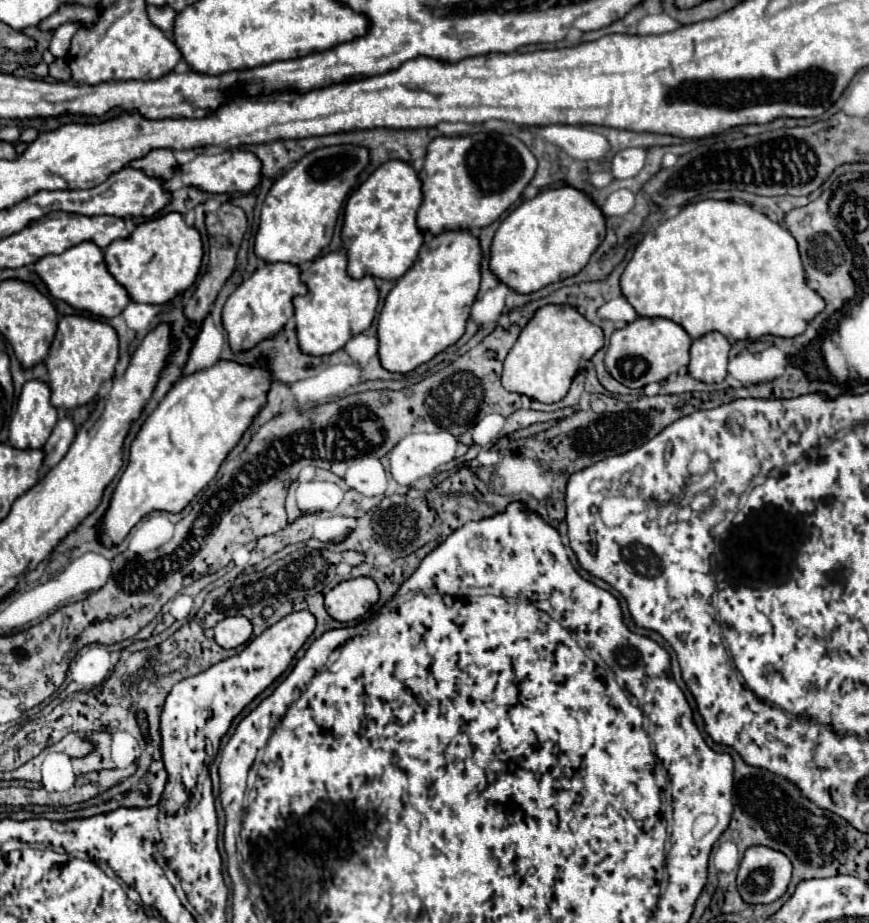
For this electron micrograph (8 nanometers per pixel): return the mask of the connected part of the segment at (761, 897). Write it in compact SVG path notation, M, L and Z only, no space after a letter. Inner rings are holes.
M752 846L740 862L736 888L746 904L770 904L786 892L790 876L792 866L784 854L766 846Z

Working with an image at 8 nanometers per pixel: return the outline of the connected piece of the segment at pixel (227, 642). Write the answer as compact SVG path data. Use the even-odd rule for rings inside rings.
M232 616L218 622L214 628L214 640L222 648L238 648L246 644L252 636L252 622L244 616Z

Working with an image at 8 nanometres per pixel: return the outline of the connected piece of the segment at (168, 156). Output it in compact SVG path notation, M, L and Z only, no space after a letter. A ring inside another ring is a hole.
M154 148L146 156L132 160L130 164L138 170L146 170L146 174L154 174L160 178L172 178L174 170L178 168L174 152L166 150L166 148Z

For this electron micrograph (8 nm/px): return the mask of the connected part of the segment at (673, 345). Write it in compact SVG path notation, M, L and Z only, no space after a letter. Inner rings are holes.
M636 318L634 322L626 324L624 328L616 330L610 336L604 364L608 374L616 378L620 384L640 390L646 384L664 382L680 368L686 368L690 360L688 358L690 344L692 338L688 336L688 332L668 318Z

